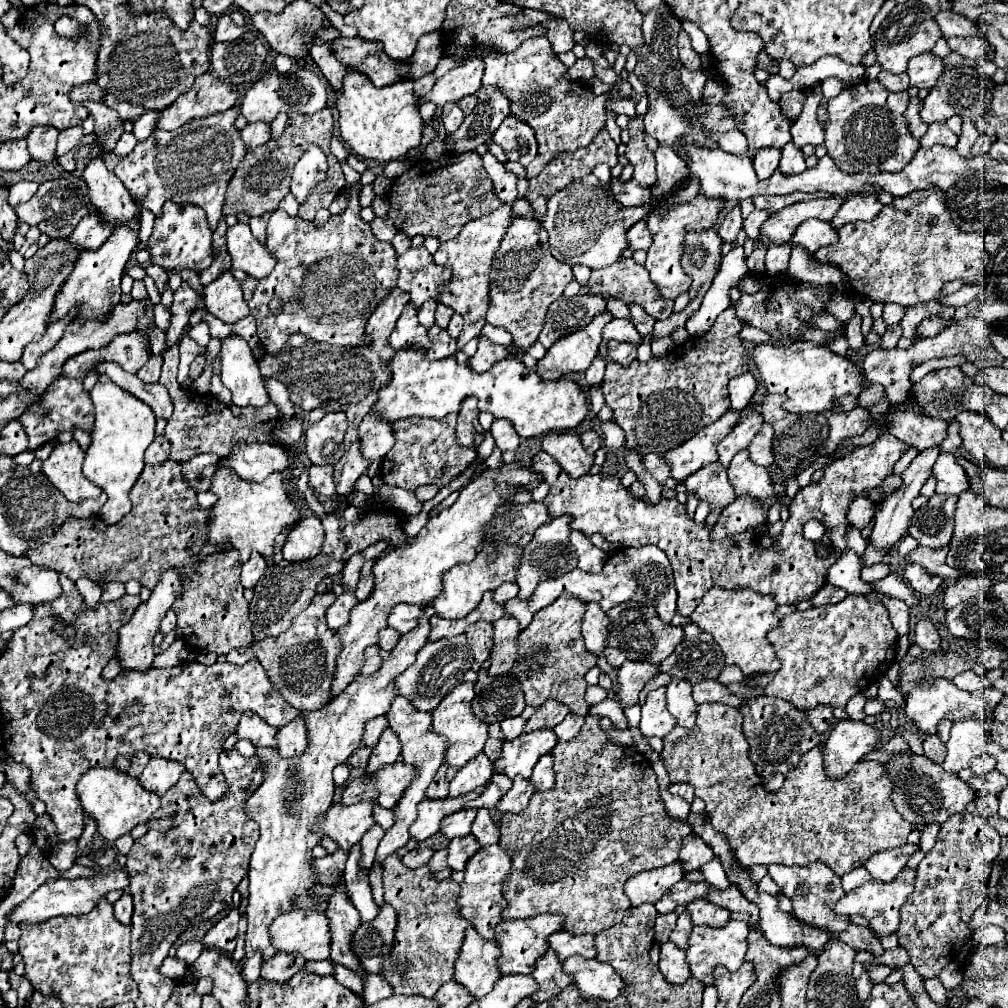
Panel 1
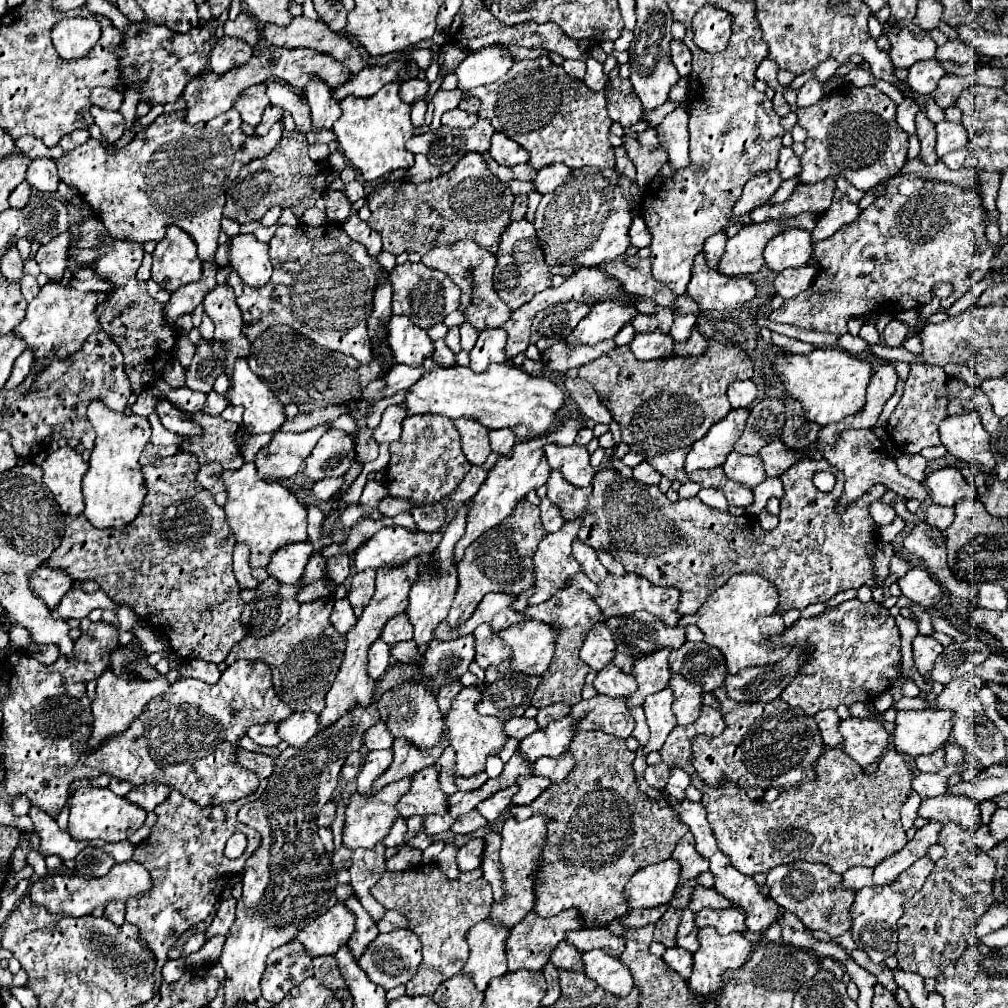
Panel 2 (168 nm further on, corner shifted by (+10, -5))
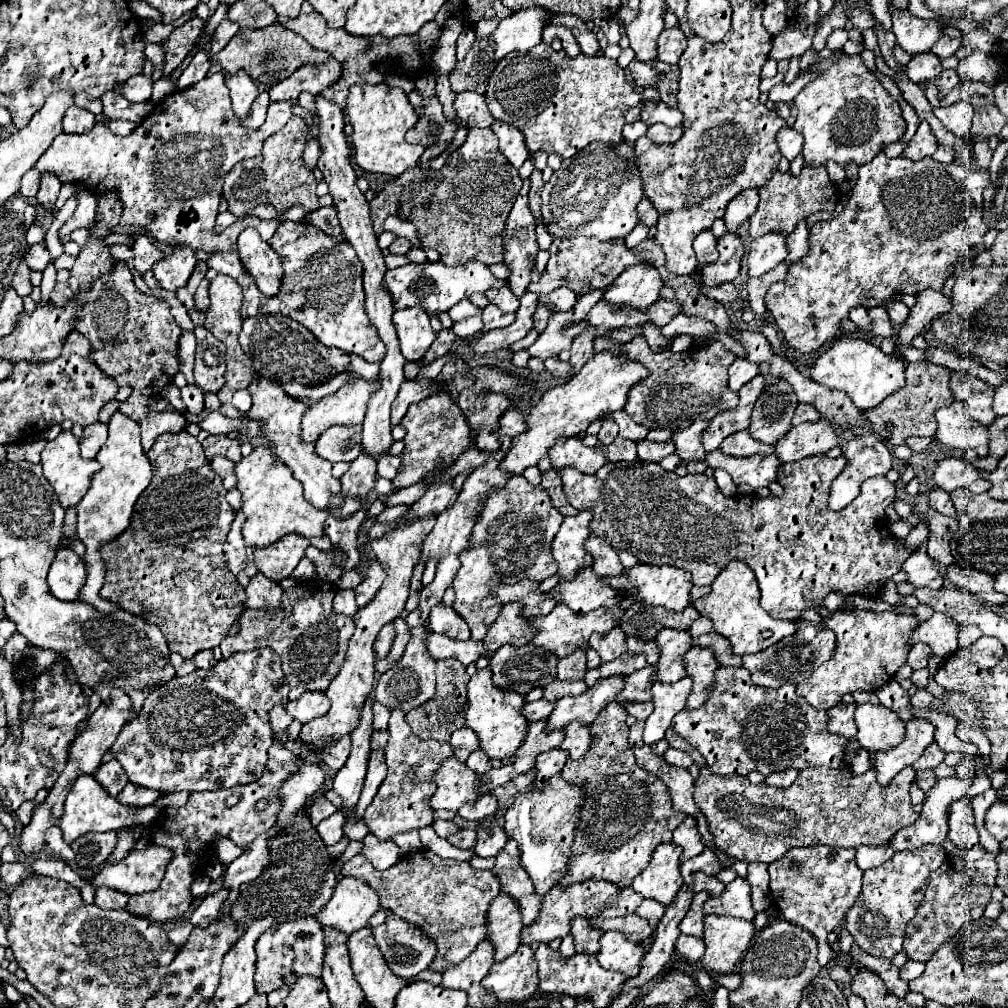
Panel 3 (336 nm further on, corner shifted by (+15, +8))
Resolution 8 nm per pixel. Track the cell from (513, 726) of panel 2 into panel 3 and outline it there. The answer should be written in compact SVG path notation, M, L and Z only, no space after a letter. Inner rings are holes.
M543 698L541 700L537 700L537 702L529 702L529 704L523 704L523 708L521 708L521 714L527 718L527 722L531 724L531 722L539 722L539 720L545 720L549 714L551 714L551 710L555 708L555 704L549 704L549 702L545 702Z

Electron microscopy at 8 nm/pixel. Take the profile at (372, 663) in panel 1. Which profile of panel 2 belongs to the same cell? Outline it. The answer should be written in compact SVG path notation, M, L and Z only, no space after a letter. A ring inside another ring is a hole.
M378 639L368 651L366 671L372 679L378 679L388 669L388 665L390 665L390 645L384 643L382 639Z

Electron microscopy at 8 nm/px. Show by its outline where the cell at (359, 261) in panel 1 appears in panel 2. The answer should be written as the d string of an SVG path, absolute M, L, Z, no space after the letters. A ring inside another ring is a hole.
M306 223L298 227L282 225L270 241L270 259L274 273L260 289L244 285L238 273L226 277L226 283L236 293L244 319L242 333L248 341L254 341L272 325L284 323L330 351L350 355L360 363L370 363L374 355L366 323L382 267L366 253L364 245L352 241L342 225L336 223L322 227L310 227Z

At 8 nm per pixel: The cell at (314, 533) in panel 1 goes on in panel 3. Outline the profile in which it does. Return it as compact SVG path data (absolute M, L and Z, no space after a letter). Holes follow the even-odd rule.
M297 534L283 536L281 540L277 540L267 548L257 548L255 564L269 580L279 582L291 576L291 572L305 556L307 546L309 546L309 540L305 536L297 536Z

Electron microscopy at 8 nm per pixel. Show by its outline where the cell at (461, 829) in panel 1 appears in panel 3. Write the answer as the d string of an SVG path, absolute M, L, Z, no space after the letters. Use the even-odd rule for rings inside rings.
M483 794L473 804L465 804L461 810L457 810L457 814L463 820L481 820L485 816L491 816L495 810L497 810L497 798L491 794Z

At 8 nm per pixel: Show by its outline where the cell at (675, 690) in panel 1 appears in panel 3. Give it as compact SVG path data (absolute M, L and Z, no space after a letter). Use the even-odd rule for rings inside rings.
M691 648L685 654L685 670L687 670L687 676L693 680L693 688L687 696L685 708L689 710L699 708L707 700L713 684L713 674L717 668L719 664L713 652L709 652L707 648Z

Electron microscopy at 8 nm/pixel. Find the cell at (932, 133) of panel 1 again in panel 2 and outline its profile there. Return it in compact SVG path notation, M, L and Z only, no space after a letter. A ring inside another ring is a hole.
M940 121L940 123L936 123L936 131L938 131L938 143L936 143L938 157L966 147L968 137L966 137L966 127L962 123Z

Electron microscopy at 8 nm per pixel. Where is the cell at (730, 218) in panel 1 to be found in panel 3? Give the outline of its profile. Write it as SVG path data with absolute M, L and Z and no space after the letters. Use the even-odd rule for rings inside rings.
M707 228L705 232L699 232L699 234L697 234L693 248L695 248L697 260L699 260L701 266L715 262L717 256L719 256L719 254L717 254L717 240L715 240L711 228Z

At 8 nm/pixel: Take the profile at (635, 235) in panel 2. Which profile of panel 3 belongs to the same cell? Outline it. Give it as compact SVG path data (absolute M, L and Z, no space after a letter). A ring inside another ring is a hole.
M643 198L643 200L637 204L637 214L639 214L639 222L645 224L647 228L655 226L655 222L657 222L657 210L653 208L653 204L649 204L647 198Z

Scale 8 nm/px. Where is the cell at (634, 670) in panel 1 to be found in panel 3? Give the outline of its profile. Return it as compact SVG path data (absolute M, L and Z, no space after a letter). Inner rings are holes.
M661 630L655 636L655 644L659 648L659 660L655 664L657 672L651 674L651 682L671 684L685 676L683 654L691 648L691 634L687 630Z

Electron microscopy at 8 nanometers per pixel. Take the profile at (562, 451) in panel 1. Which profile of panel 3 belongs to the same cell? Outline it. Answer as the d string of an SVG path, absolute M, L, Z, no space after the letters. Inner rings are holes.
M577 436L557 438L557 442L549 448L549 458L551 458L553 468L571 466L583 474L593 474L607 462L607 458L599 446L589 448Z

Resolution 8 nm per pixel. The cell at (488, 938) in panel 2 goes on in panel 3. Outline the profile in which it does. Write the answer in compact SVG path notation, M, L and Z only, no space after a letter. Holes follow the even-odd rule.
M497 896L487 910L487 936L495 948L493 962L501 962L519 948L519 932L523 928L517 904L509 896Z

